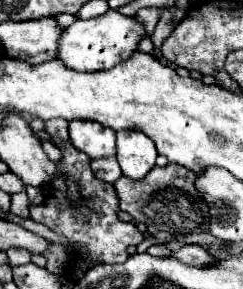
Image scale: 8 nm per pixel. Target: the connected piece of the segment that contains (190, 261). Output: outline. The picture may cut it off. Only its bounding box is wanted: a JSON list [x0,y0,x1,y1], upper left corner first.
[174,245,216,269]

